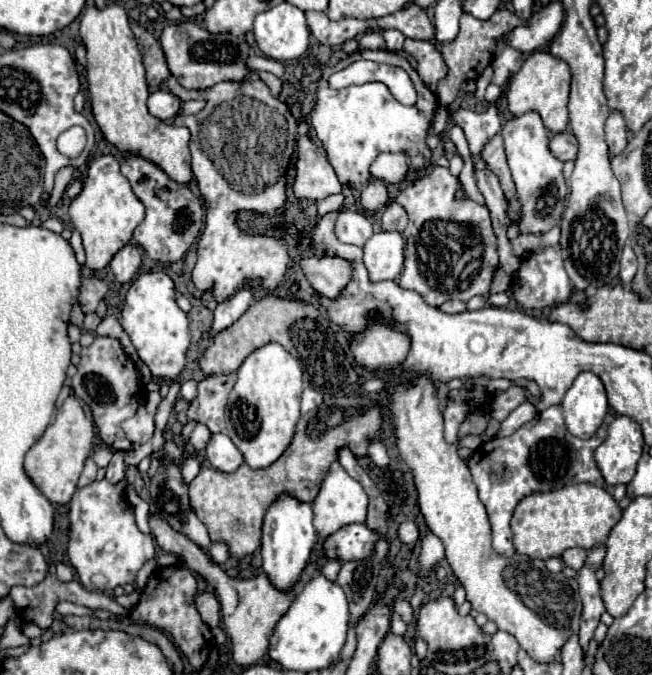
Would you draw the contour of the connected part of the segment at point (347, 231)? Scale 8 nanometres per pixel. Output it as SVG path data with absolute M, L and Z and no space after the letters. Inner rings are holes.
M340 210L334 232L340 242L356 246L364 246L364 242L374 234L368 218L360 212L350 212L350 210Z

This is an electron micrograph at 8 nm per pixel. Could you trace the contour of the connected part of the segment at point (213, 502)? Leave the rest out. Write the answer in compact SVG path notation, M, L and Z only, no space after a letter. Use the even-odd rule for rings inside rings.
M342 396L324 400L318 408L302 414L294 438L286 452L268 468L254 470L242 464L234 474L214 468L200 468L198 476L190 482L190 508L208 528L212 542L228 544L232 558L246 558L258 550L260 528L266 508L278 494L288 492L300 500L312 502L328 474L330 464L338 458L338 448L348 444L356 456L364 456L368 438L380 432L380 408L368 396Z

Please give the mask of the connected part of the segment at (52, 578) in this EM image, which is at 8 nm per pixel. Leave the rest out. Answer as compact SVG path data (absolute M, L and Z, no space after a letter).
M48 574L46 580L42 580L42 584L36 584L34 588L24 588L24 586L16 586L10 590L10 596L12 600L16 602L16 608L20 612L20 618L28 620L28 622L34 622L38 624L40 628L48 628L54 620L54 606L60 602L60 600L68 600L68 602L74 602L74 604L80 604L80 606L86 606L86 608L104 608L108 610L110 614L114 616L120 616L120 618L128 618L128 608L116 604L112 598L100 594L100 592L88 592L86 588L80 586L80 582L72 580L72 582L62 582L56 578L56 574Z

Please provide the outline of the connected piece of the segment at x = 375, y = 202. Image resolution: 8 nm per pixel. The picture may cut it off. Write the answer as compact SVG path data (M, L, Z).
M370 180L368 186L362 190L360 202L362 202L364 210L368 210L368 212L380 212L386 206L386 202L388 202L388 190L386 190L384 182Z

